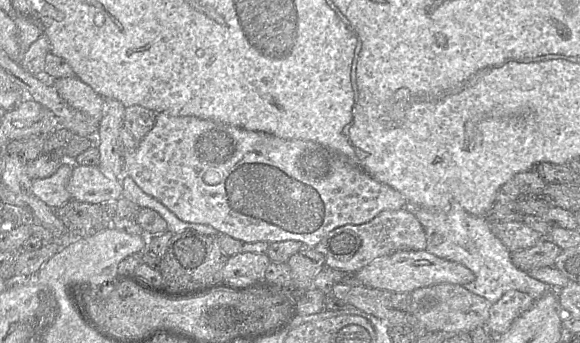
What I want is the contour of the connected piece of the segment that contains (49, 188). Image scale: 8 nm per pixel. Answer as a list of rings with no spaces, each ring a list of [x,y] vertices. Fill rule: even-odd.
[[[64,162],[47,178],[32,180],[32,193],[52,209],[72,199],[67,185],[73,170],[73,162]]]

